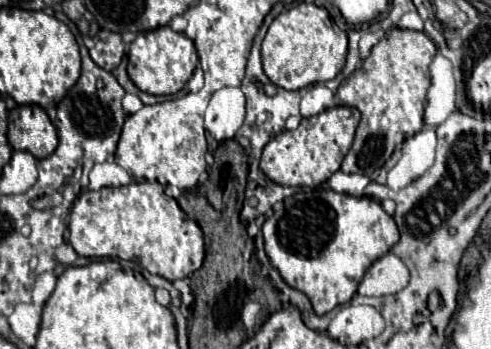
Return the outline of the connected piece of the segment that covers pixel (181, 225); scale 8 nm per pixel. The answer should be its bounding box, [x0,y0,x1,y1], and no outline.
[69,183,205,281]

